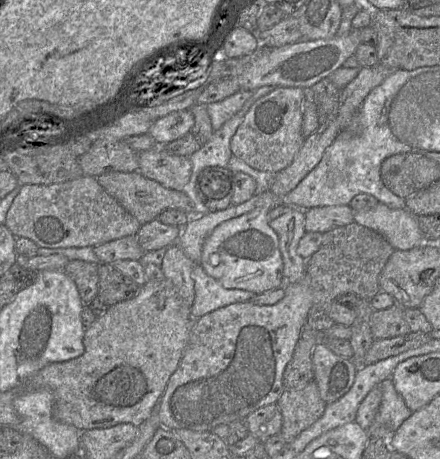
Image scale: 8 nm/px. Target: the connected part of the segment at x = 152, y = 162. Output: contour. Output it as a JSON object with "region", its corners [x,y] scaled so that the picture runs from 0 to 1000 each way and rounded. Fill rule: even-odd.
{"region":[[[359,314],[318,331],[314,355],[314,373],[325,383],[384,412],[418,416],[432,392],[436,359],[430,342],[393,336]]]}

